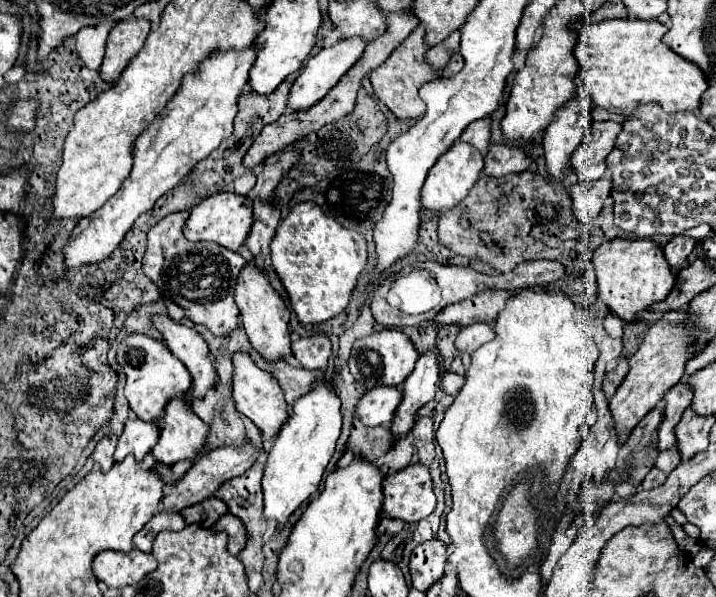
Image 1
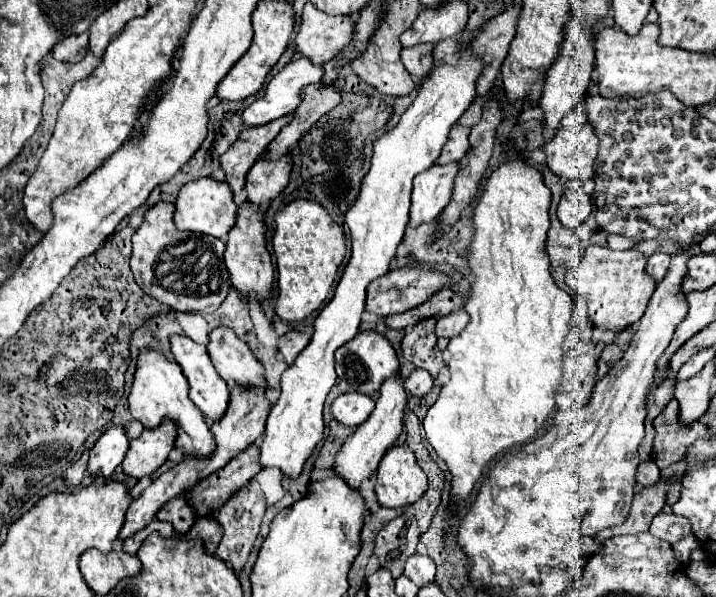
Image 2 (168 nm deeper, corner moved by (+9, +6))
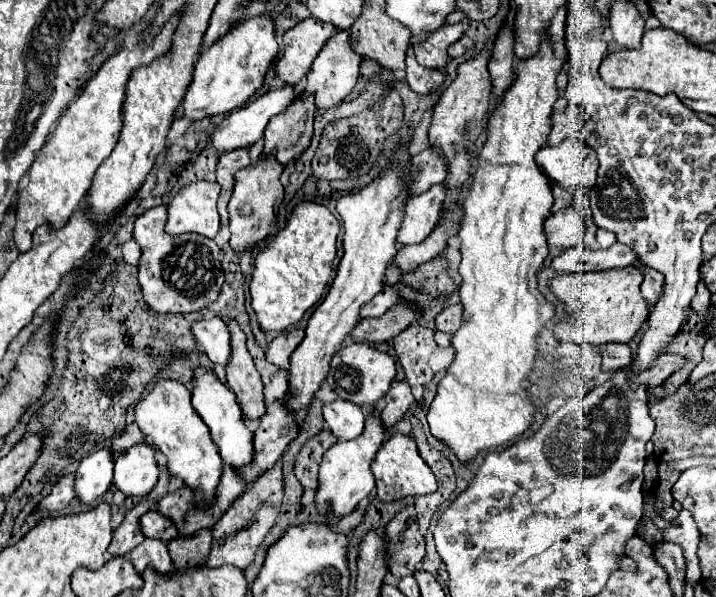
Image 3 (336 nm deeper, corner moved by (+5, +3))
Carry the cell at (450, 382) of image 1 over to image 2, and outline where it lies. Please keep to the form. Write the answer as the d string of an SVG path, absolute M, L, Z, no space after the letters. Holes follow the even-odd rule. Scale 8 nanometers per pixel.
M415 369L409 377L405 377L403 385L405 385L405 393L409 393L409 397L423 397L425 393L431 391L433 379L431 379L429 373L423 373L421 369Z

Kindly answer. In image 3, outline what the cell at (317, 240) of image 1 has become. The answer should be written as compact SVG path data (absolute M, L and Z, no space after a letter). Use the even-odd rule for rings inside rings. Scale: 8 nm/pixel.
M301 202L289 216L287 226L259 252L251 280L251 304L263 330L283 332L295 326L311 306L323 300L333 276L339 230L337 218L325 206Z

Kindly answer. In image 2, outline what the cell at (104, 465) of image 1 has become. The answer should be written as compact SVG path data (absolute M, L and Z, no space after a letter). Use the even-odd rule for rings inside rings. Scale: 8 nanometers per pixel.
M85 451L79 461L75 461L71 467L67 467L67 471L63 473L63 481L67 487L77 487L81 483L81 479L85 477L85 471L87 471L87 457L89 457L89 453Z

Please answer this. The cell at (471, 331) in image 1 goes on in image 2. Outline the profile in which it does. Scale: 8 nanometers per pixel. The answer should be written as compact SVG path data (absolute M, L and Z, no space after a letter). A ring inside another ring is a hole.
M459 309L449 315L439 317L435 333L437 333L437 337L455 337L467 327L467 323L469 323L469 315L463 309Z

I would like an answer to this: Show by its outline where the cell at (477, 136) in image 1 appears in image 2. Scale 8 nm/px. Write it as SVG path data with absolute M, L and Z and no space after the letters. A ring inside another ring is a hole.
M453 125L449 137L447 137L447 143L441 151L441 157L437 157L435 163L439 165L445 165L445 163L453 163L453 161L459 161L469 149L469 127L463 127L463 125Z

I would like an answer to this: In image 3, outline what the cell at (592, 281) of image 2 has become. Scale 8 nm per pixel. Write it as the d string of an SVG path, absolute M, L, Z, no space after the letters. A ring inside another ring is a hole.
M637 266L555 276L551 280L551 292L565 302L569 314L557 324L555 336L561 342L589 342L593 346L629 342L641 330L645 316L649 316L649 304L639 290L641 282L643 274Z

